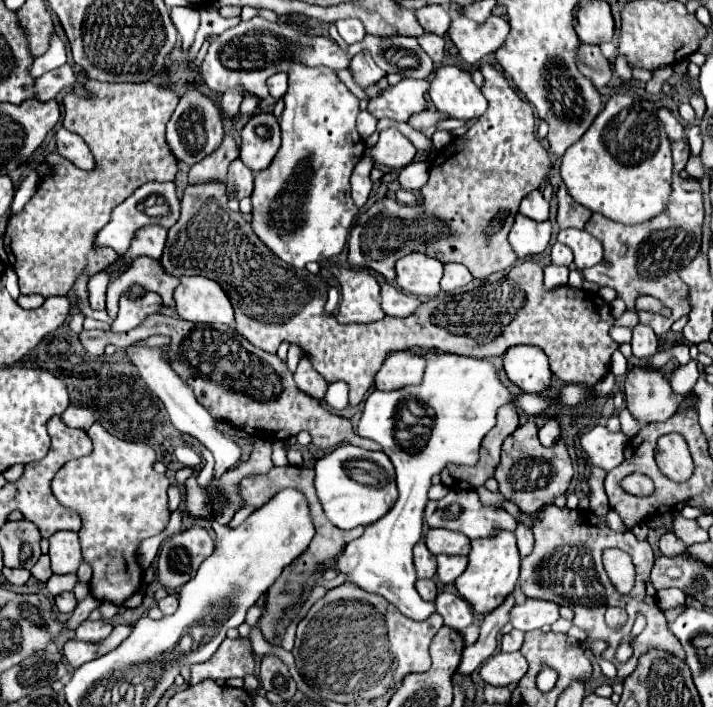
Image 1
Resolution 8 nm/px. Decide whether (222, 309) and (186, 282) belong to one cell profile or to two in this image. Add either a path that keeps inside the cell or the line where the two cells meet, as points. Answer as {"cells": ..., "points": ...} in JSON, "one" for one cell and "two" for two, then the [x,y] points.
{"cells":"one","points":[[205,294]]}

